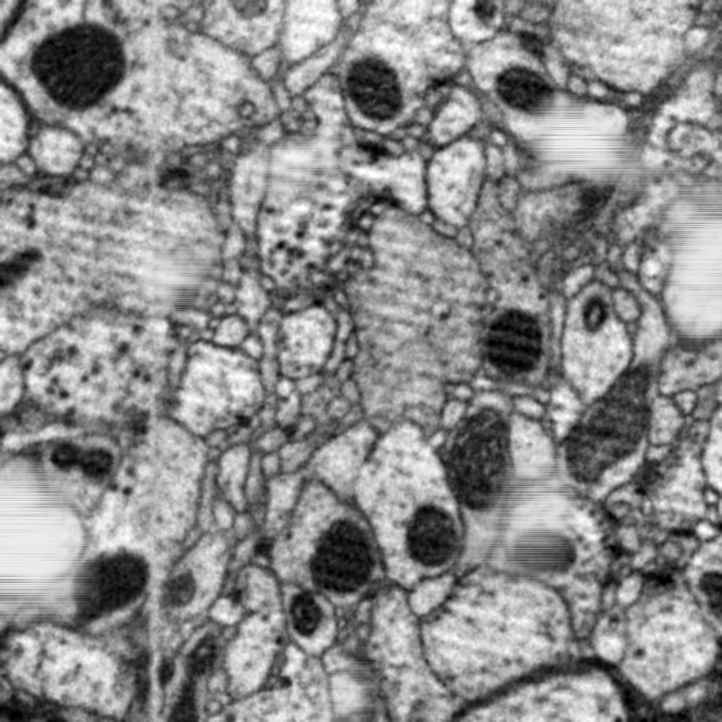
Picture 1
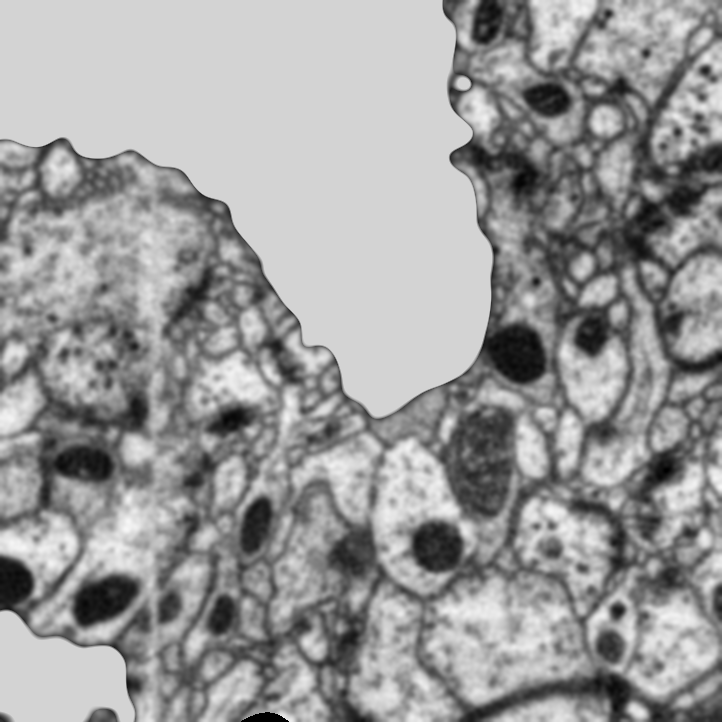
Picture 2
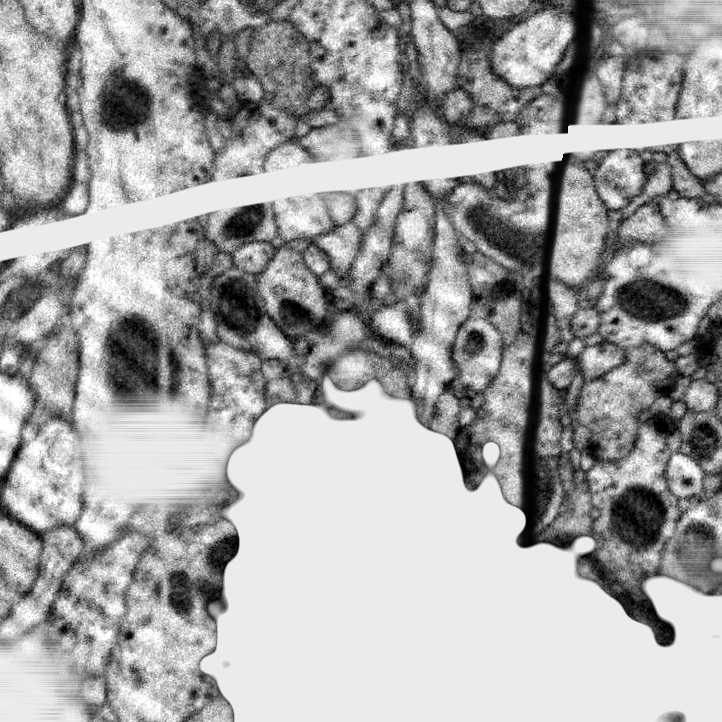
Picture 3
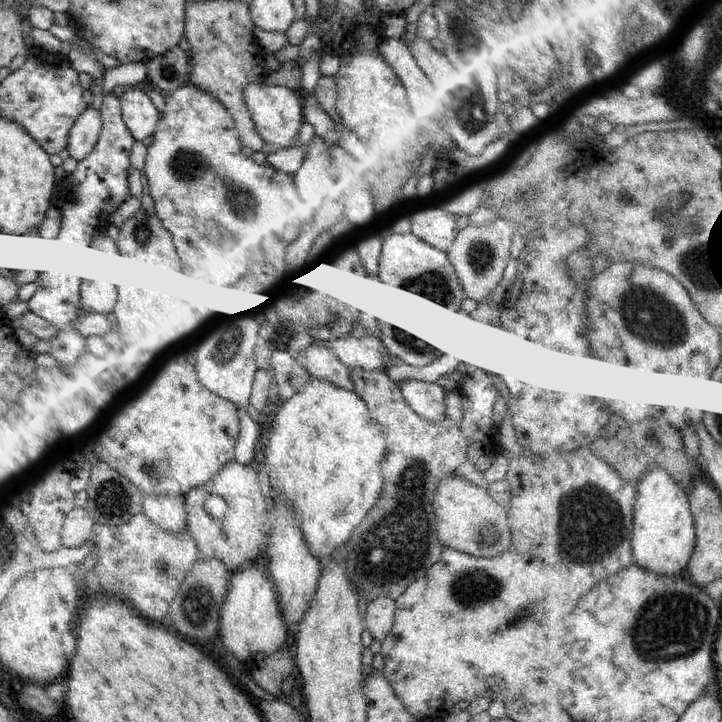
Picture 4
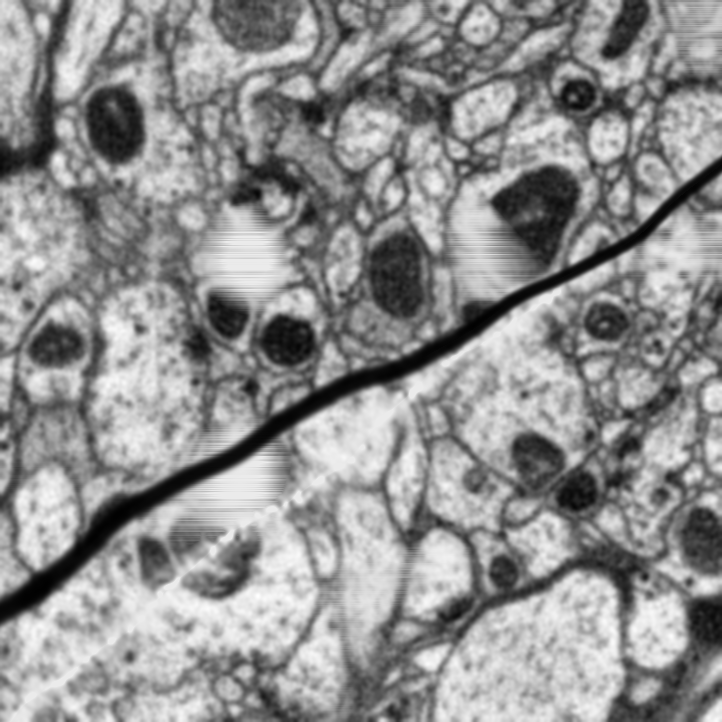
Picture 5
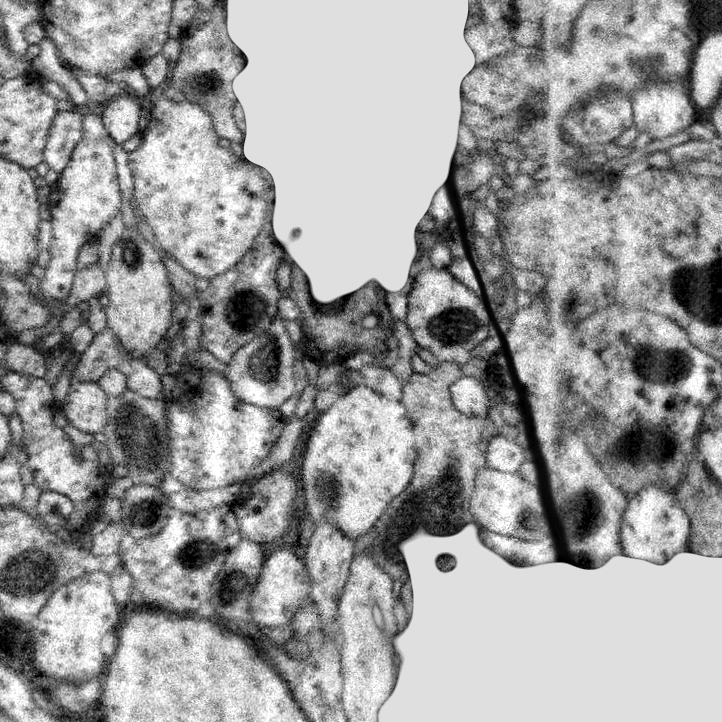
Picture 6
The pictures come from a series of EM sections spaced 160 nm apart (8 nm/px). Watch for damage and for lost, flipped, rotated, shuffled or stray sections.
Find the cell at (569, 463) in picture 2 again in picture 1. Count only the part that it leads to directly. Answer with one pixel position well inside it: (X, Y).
(566, 408)

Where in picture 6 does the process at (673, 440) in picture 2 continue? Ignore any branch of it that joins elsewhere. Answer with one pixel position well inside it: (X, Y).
(84, 409)

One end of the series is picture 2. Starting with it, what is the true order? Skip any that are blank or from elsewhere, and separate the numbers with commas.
2, 1, 6, 4, 5, 3

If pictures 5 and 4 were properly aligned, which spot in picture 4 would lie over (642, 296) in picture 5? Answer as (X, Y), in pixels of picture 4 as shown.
(94, 330)

